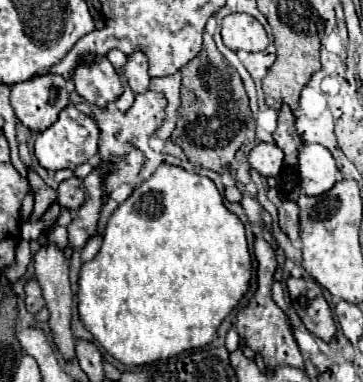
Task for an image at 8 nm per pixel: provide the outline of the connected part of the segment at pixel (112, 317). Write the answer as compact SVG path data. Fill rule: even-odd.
M163 164L109 216L101 250L79 272L79 320L121 364L141 366L209 344L223 318L249 286L251 260L241 220L223 206L215 184L195 172Z

